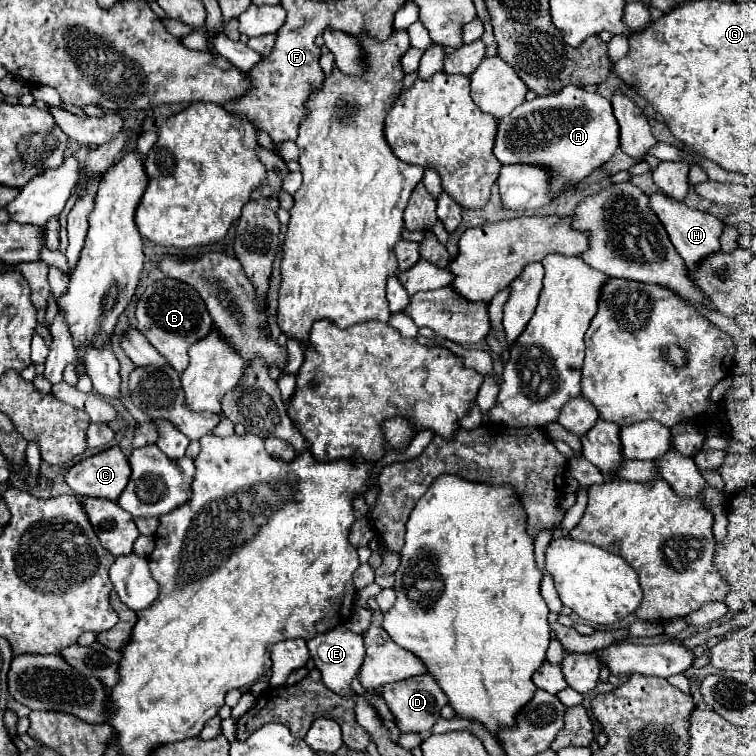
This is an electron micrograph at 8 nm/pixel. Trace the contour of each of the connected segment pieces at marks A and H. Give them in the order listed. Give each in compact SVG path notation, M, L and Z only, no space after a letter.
M568 84L558 94L536 96L532 102L524 102L520 108L500 118L494 156L500 164L530 164L544 168L550 174L550 194L558 194L562 188L582 182L596 168L606 164L616 148L618 122L614 120L610 100Z
M656 192L656 194L650 194L650 208L656 212L656 216L662 220L674 248L678 250L678 254L682 256L682 260L686 262L686 266L690 270L696 270L698 264L706 258L706 256L712 256L712 252L718 252L720 250L720 234L722 234L722 220L708 214L708 212L700 212L700 210L694 210L694 208L688 208L684 202L678 202L678 200L670 200L668 196L662 196L662 192Z

